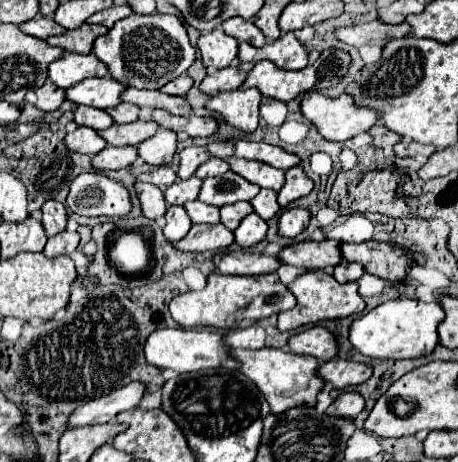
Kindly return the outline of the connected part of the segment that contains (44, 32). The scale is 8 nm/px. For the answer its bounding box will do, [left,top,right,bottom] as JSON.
[20,16,66,40]

